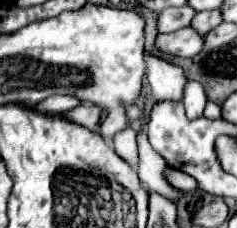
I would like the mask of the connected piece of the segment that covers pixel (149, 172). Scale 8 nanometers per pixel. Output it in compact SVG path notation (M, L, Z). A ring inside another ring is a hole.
M143 125L137 134L137 146L139 146L139 178L141 178L141 184L147 188L147 190L155 190L171 200L181 200L185 196L183 190L175 188L165 172L169 170L169 164L167 160L157 154L153 150L153 146L149 144L147 136L147 125Z

